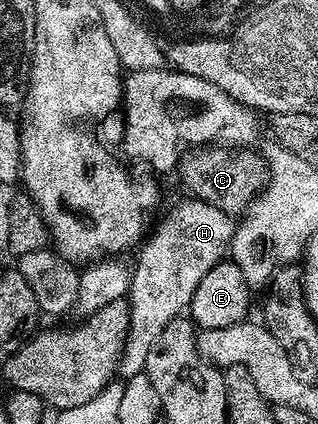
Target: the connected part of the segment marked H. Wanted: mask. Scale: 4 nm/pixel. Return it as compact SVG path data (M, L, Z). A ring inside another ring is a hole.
M198 199L187 200L191 201L181 202L156 229L155 235L151 239L149 237L138 250L139 262L134 262L129 290L127 334L119 356L120 378L126 379L146 370L149 351L153 351L153 343L157 343L157 335L161 335L161 331L165 331L169 322L190 306L193 291L197 291L197 283L201 283L201 278L209 272L209 267L224 260L225 254L231 248L236 226L232 214L217 211L217 207Z

